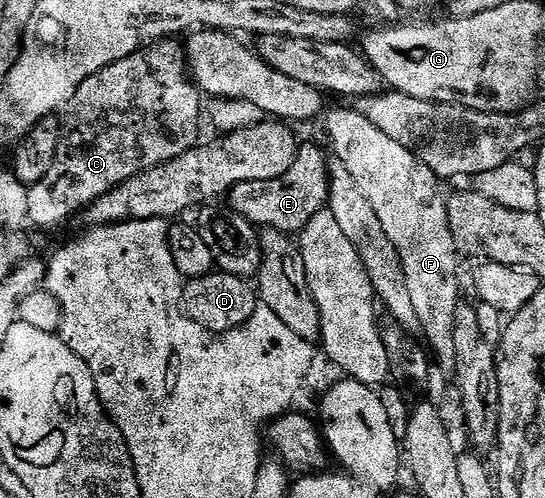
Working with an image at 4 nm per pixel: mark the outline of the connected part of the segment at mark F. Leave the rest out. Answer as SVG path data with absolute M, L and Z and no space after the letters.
M358 108L330 109L326 110L325 118L327 137L335 151L334 158L343 162L345 171L353 175L365 199L369 199L373 211L377 211L377 219L381 219L385 235L389 235L393 247L397 247L397 255L401 255L405 283L409 283L409 295L413 299L413 308L417 310L422 336L427 336L426 344L429 349L431 344L433 357L435 352L434 360L439 360L447 371L454 370L453 327L457 307L461 304L461 257L455 248L453 231L449 231L444 194L439 194L440 178L429 171L429 167L425 167L425 163L421 163L413 151L389 139L385 131L373 127L373 123L369 123Z

